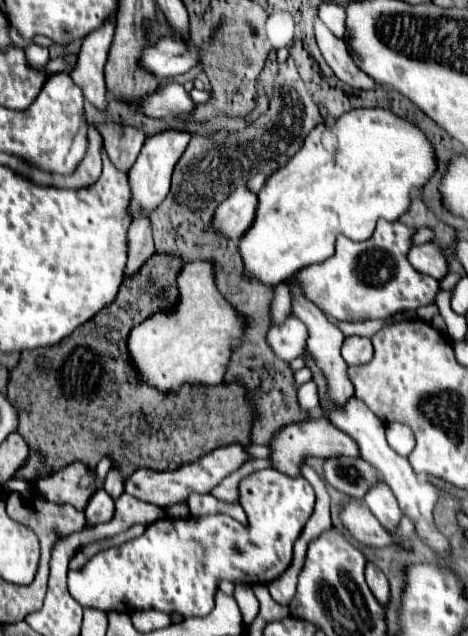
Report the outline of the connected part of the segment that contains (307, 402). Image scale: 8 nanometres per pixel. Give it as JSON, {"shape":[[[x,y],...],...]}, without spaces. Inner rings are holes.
{"shape":[[[314,380],[302,384],[297,389],[298,402],[301,408],[315,410],[318,408],[318,386]]]}

